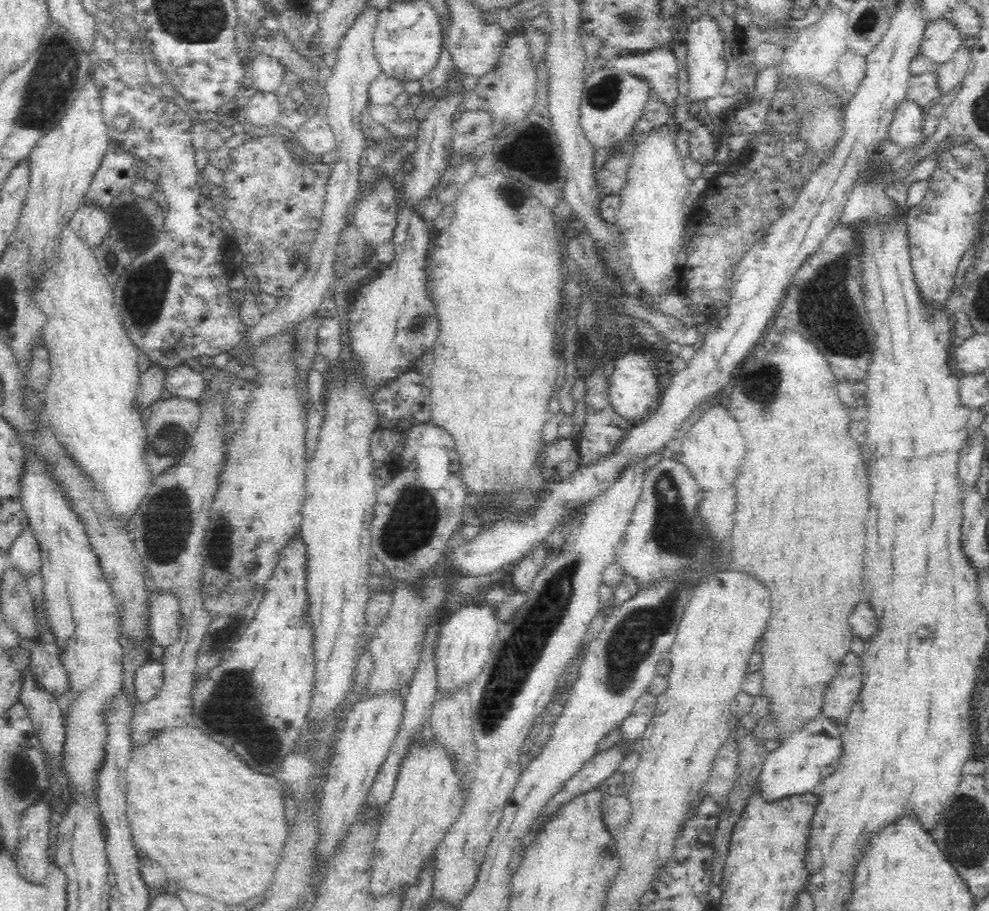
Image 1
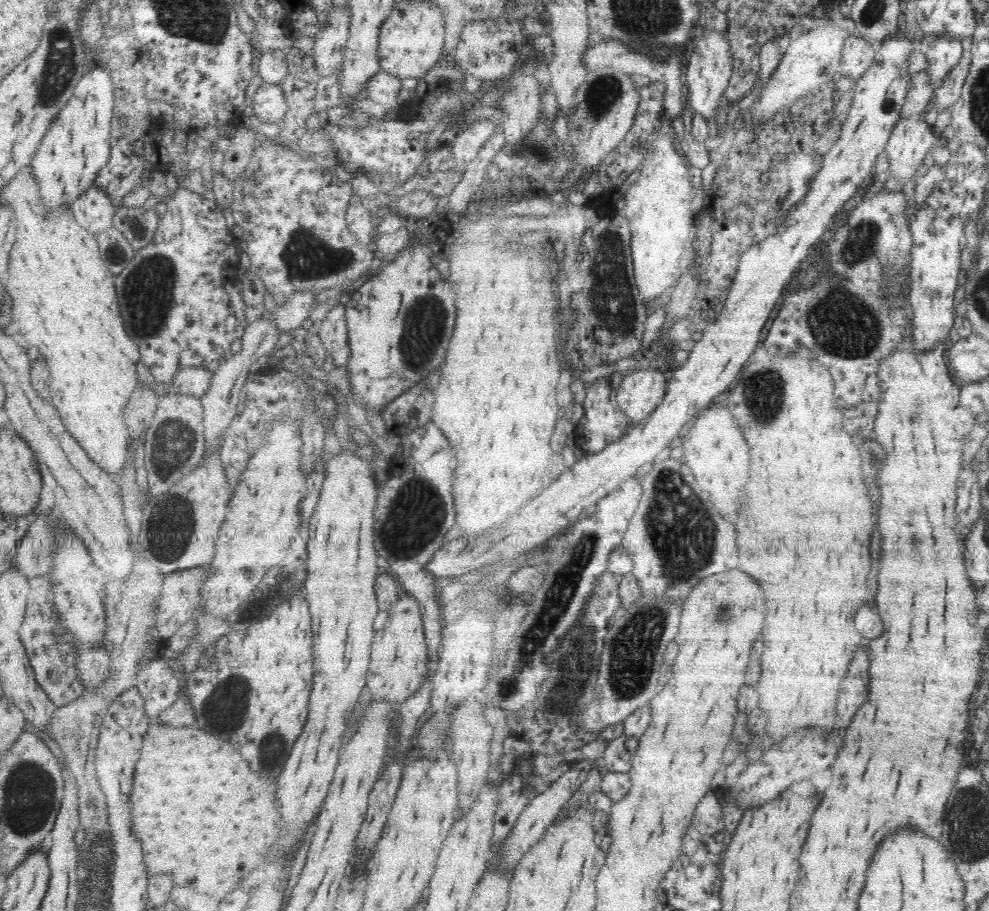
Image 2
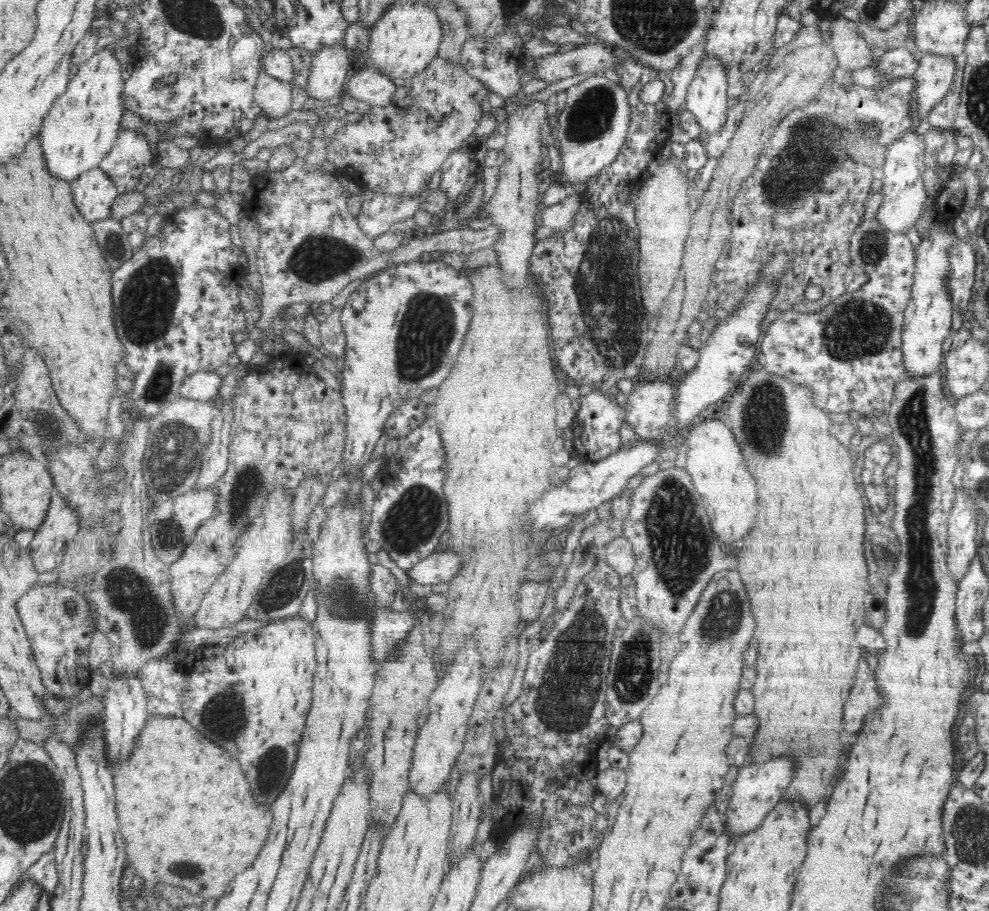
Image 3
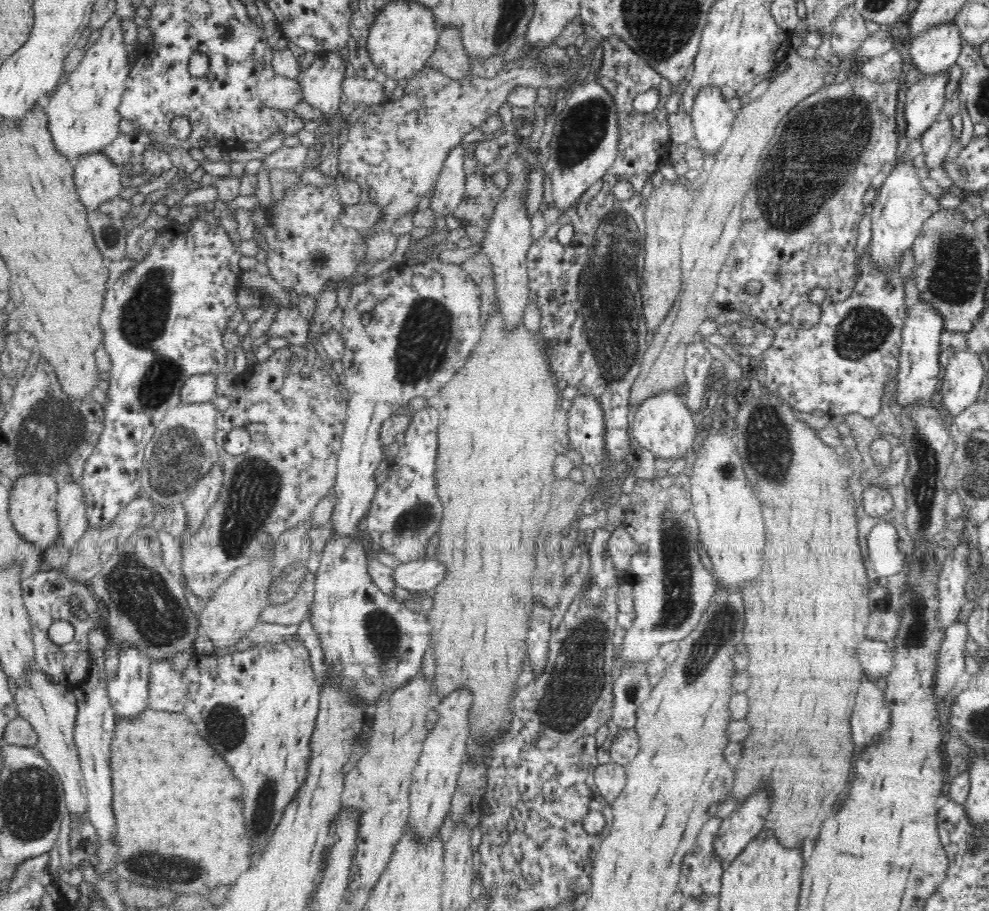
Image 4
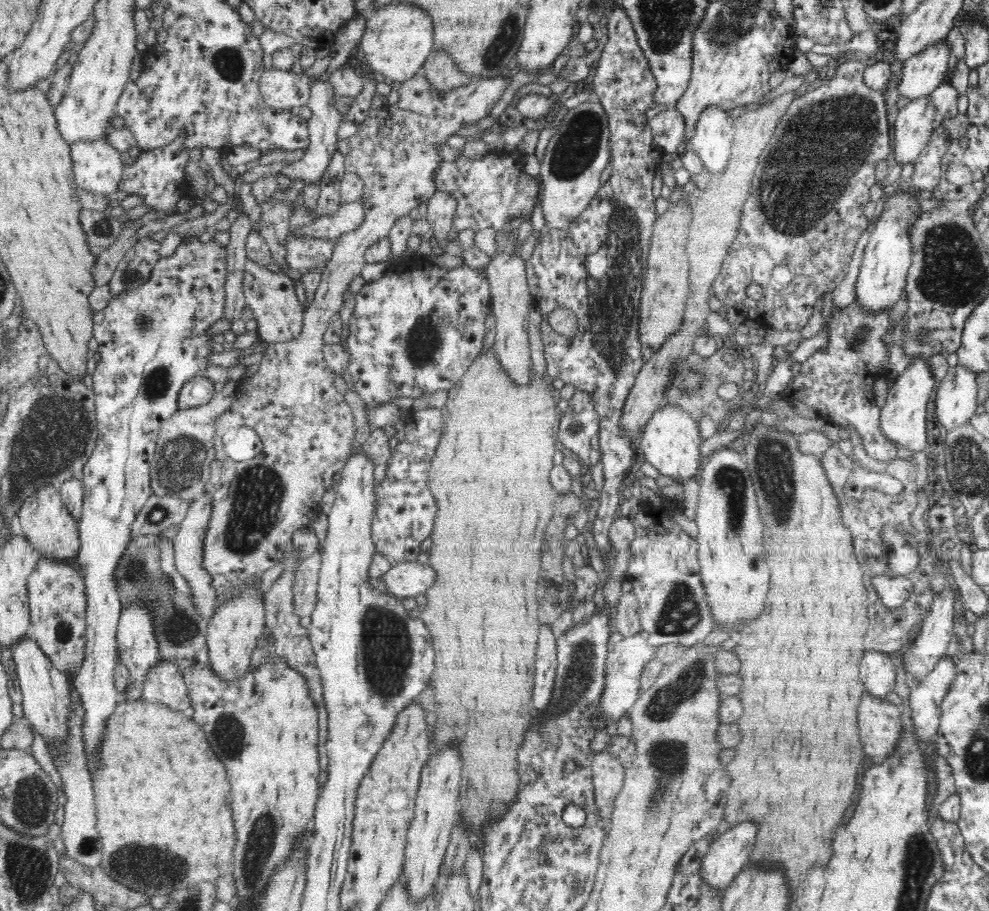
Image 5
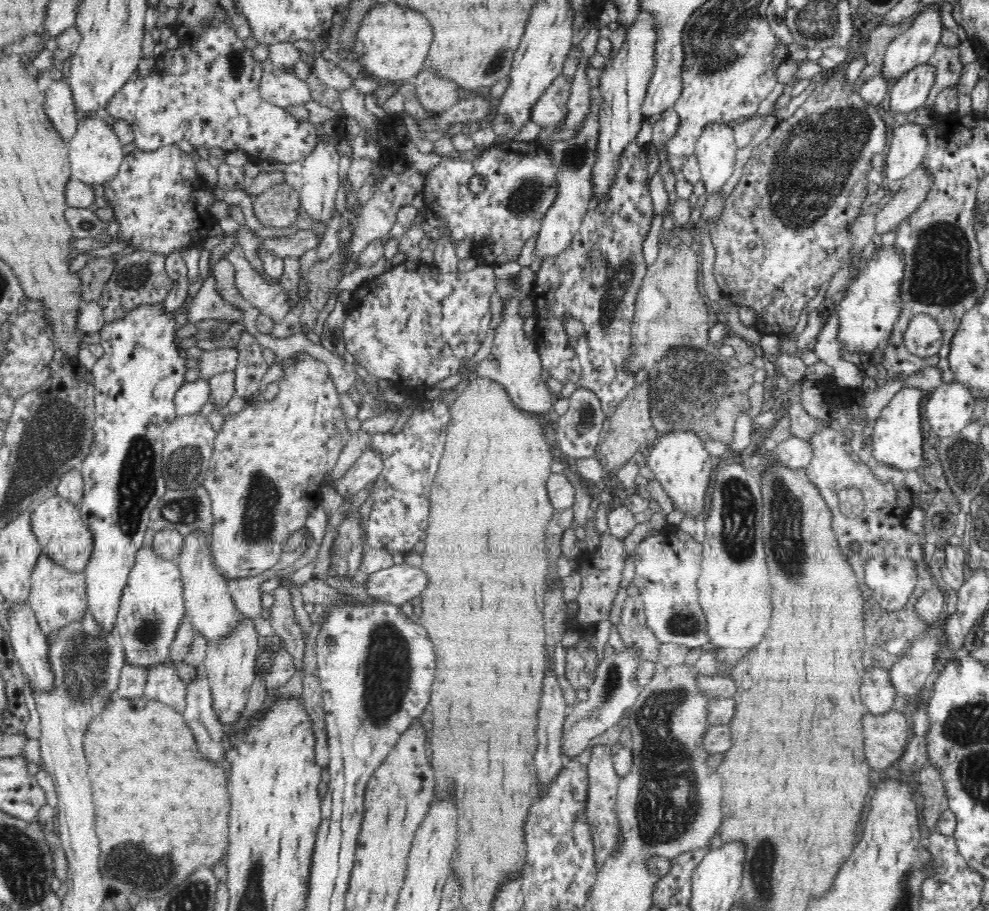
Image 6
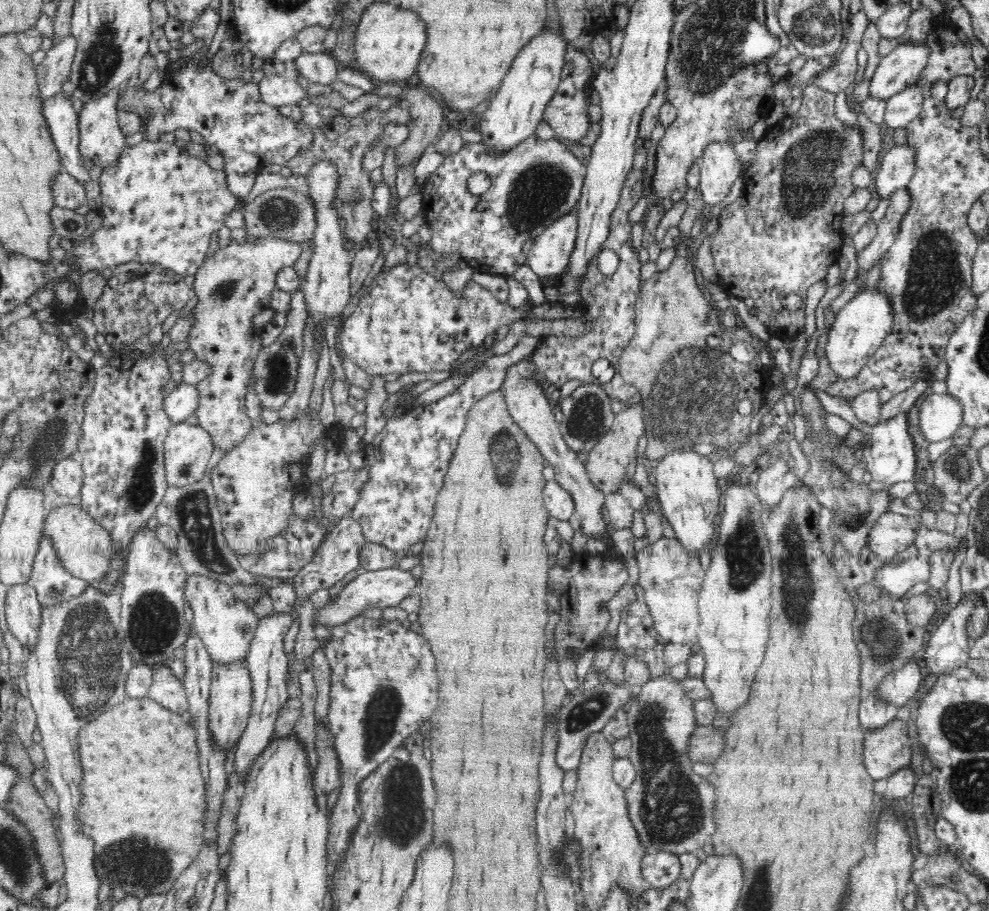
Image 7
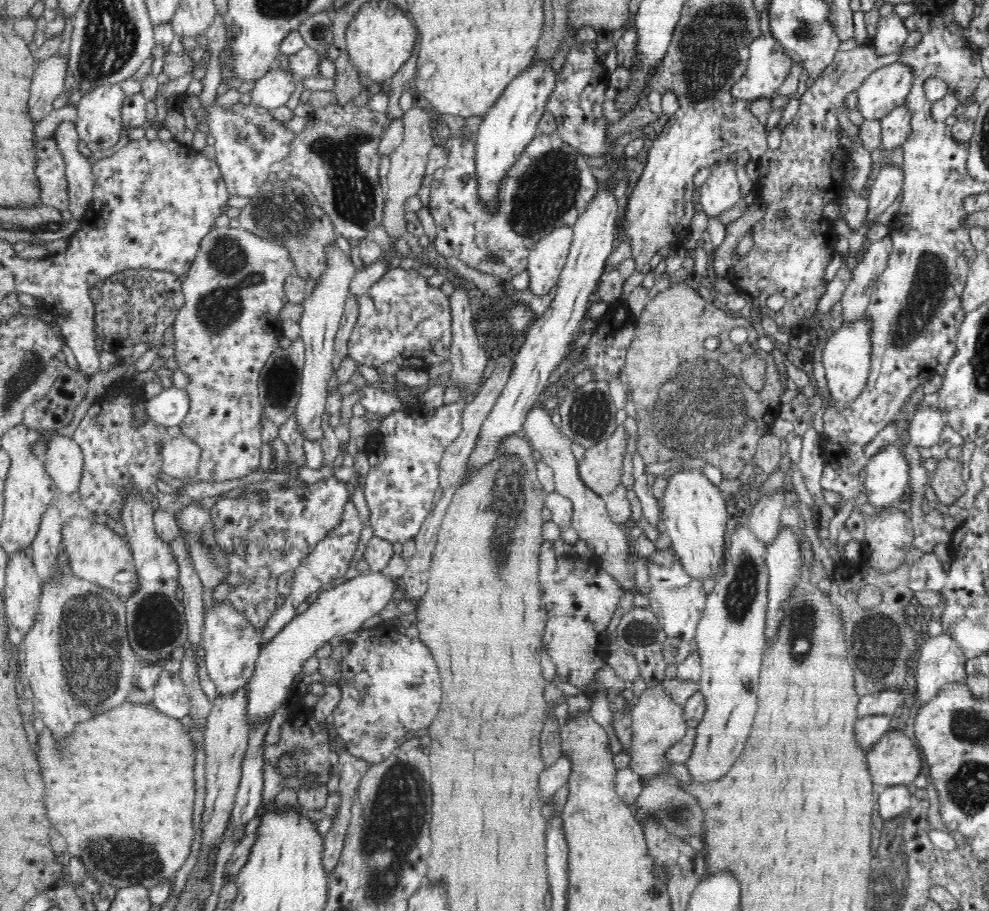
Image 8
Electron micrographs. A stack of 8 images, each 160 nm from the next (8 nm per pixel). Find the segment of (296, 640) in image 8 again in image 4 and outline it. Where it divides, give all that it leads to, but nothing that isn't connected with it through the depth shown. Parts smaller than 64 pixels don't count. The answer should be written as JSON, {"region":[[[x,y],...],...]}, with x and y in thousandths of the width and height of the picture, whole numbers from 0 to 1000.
{"region":[[[439,611],[428,613],[415,618],[405,618],[398,625],[397,631],[400,642],[415,650],[427,652],[437,650],[437,645],[449,637],[451,621]]]}

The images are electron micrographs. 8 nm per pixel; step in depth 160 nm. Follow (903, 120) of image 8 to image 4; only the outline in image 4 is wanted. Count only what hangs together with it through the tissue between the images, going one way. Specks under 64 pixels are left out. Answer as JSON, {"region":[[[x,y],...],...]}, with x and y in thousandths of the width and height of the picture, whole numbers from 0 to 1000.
{"region":[[[954,25],[921,44],[920,61],[930,83],[952,81],[968,69],[973,41],[967,25]]]}

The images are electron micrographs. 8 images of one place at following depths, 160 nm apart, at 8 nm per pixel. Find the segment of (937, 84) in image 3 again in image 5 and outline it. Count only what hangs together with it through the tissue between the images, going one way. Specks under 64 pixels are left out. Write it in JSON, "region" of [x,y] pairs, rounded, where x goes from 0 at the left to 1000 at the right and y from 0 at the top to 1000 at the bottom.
{"region":[[[940,104],[923,108],[910,120],[904,136],[904,171],[913,181],[925,178],[948,134]]]}

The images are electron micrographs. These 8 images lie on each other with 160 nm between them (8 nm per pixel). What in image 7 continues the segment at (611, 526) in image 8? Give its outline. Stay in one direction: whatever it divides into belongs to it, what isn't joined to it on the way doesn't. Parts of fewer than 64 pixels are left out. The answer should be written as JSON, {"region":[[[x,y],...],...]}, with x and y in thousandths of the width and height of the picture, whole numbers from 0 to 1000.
{"region":[[[525,395],[523,398],[510,405],[511,414],[506,428],[509,429],[513,450],[518,456],[521,465],[531,474],[534,482],[545,492],[547,501],[552,509],[558,510],[561,516],[561,529],[568,537],[578,543],[580,550],[580,562],[575,569],[578,580],[587,582],[596,589],[617,589],[617,578],[611,574],[609,569],[609,555],[612,554],[612,542],[609,541],[597,527],[592,509],[584,505],[582,496],[579,496],[570,484],[569,477],[560,457],[557,439],[551,432],[551,420],[545,413],[539,396]]]}

